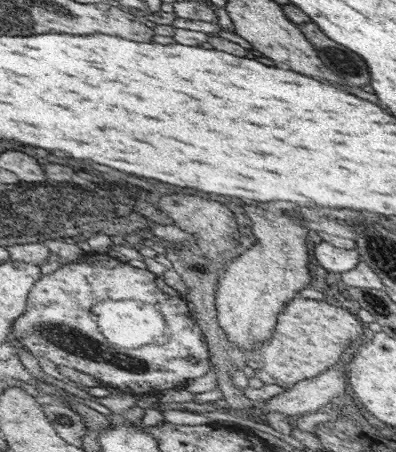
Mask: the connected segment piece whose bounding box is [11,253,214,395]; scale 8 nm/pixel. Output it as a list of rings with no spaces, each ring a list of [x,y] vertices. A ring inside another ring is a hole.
[[[108,253],[87,254],[84,260],[64,264],[36,280],[32,290],[28,292],[26,310],[22,316],[14,320],[11,333],[26,346],[24,350],[37,359],[44,356],[57,366],[62,365],[85,372],[98,378],[103,384],[119,388],[124,393],[158,394],[168,389],[183,388],[188,380],[206,375],[211,370],[211,363],[214,364],[211,361],[207,337],[203,335],[202,328],[186,304],[188,302],[184,296],[166,285],[162,276],[148,271],[142,265],[123,262],[117,257],[108,256]],[[106,299],[136,299],[156,306],[167,320],[170,332],[167,343],[122,348],[108,342],[108,338],[103,336],[97,327],[95,312],[98,305]],[[81,337],[96,339],[96,360],[80,356],[78,348]],[[194,357],[199,360],[199,364],[188,362],[188,358]],[[134,360],[142,362],[146,368],[142,368],[136,374],[130,374],[116,366],[117,363],[132,366]]]

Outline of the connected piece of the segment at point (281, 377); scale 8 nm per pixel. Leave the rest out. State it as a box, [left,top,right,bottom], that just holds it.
[244,298,362,386]

